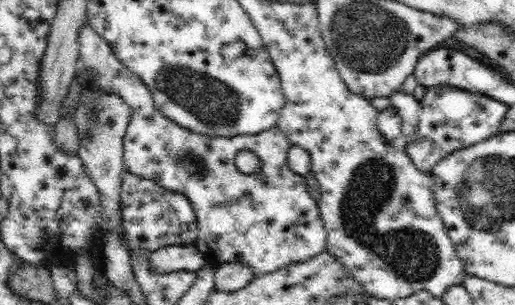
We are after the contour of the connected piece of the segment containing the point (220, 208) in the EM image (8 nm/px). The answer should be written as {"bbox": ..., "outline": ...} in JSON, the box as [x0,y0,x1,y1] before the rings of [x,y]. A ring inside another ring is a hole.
{"bbox":[79,22,327,276],"outline":[[[88,22],[79,32],[80,65],[96,75],[104,92],[120,95],[132,108],[132,116],[123,138],[123,164],[132,174],[156,181],[162,188],[180,193],[188,198],[197,217],[199,234],[194,246],[202,252],[206,262],[215,265],[236,262],[250,267],[255,276],[268,275],[280,268],[291,266],[316,254],[327,246],[327,232],[320,208],[308,193],[304,175],[296,174],[288,166],[287,152],[291,147],[278,125],[256,134],[236,134],[230,138],[214,138],[210,134],[196,134],[173,120],[166,118],[155,106],[152,93],[128,66],[112,52],[110,45]],[[241,150],[250,150],[261,160],[259,173],[241,172],[234,159]]]}

